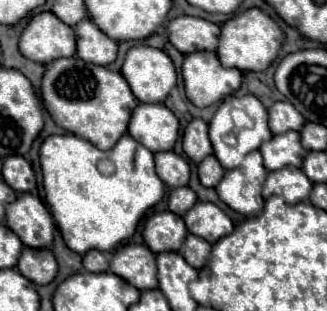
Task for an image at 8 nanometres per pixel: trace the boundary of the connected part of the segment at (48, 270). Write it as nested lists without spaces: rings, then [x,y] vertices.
[[[24,248],[18,260],[18,270],[34,284],[50,284],[58,272],[58,264],[50,250]]]

